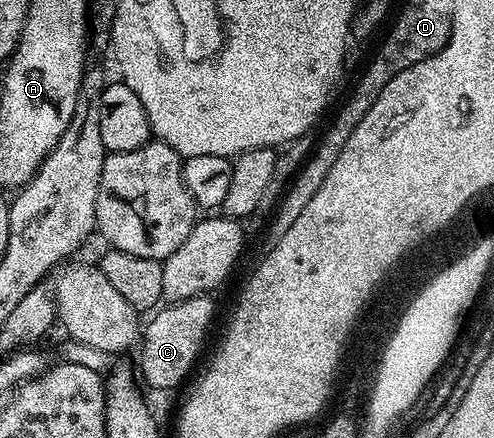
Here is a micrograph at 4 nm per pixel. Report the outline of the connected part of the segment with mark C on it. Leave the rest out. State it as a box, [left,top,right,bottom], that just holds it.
[140,295,214,389]

